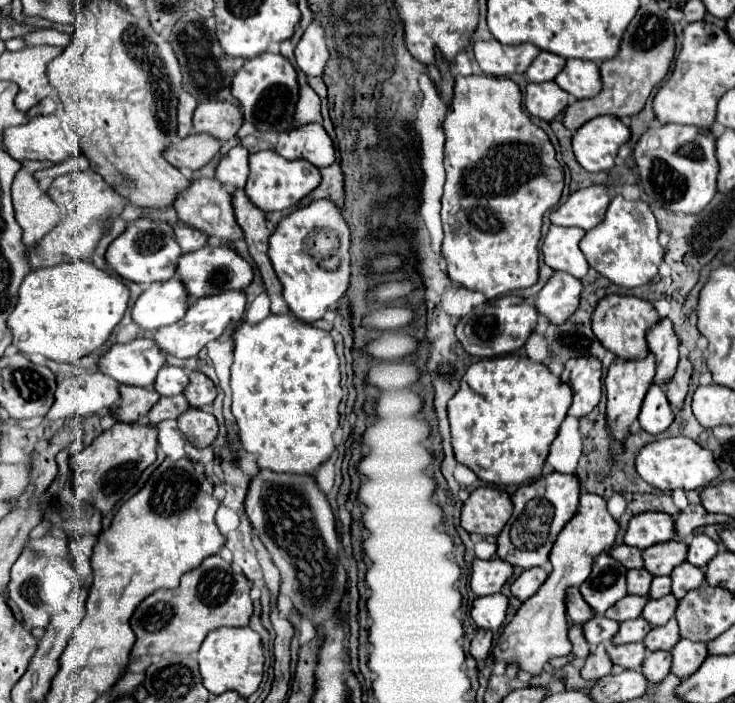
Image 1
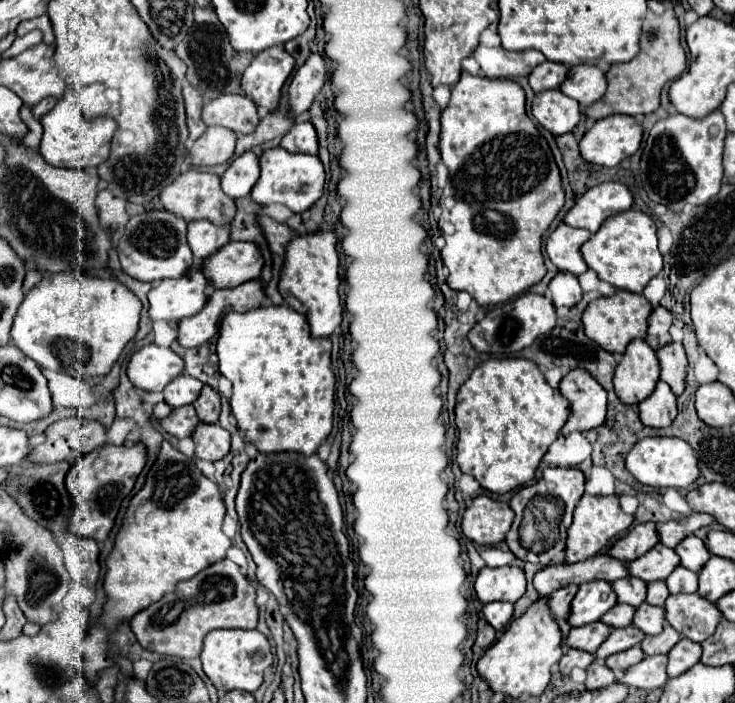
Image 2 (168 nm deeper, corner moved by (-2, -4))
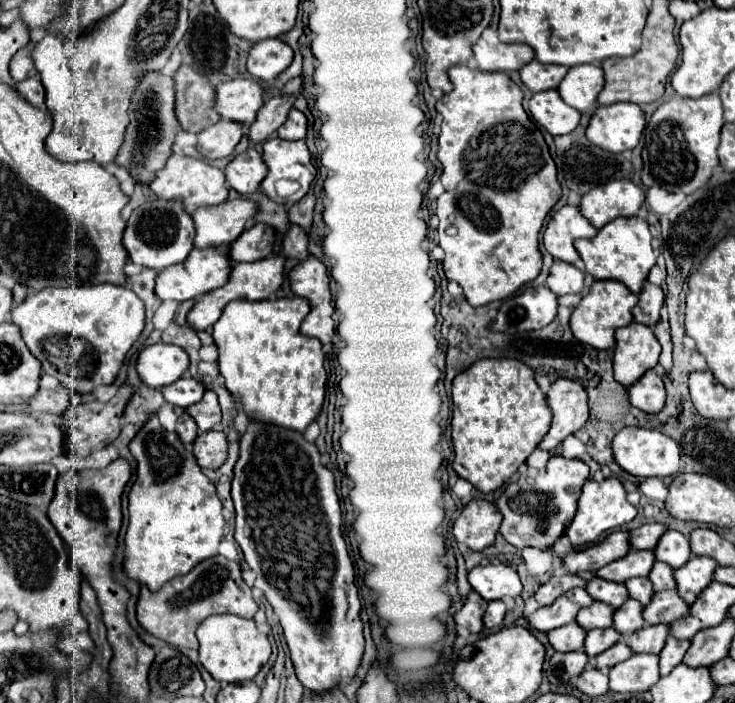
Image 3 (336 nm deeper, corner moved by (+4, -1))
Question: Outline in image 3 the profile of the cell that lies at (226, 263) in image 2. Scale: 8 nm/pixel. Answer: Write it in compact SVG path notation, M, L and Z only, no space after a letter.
M252 225L248 227L240 239L230 243L230 259L234 263L250 263L260 261L272 253L274 231L268 225Z

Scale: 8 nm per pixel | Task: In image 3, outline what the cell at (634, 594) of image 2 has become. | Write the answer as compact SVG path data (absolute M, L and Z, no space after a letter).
M594 577L592 581L588 581L586 591L596 601L608 603L612 607L620 607L630 597L626 587L624 587L624 583L612 583L612 581L606 581L606 579L600 579L600 577Z

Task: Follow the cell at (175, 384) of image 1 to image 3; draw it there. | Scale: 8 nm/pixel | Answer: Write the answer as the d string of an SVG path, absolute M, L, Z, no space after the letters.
M180 377L178 381L162 387L162 395L168 403L186 409L202 399L204 385L192 377Z

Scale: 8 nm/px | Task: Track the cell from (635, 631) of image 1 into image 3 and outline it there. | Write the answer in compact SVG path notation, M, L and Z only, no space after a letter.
M614 627L592 629L592 631L588 631L586 641L584 641L584 653L588 657L596 657L602 651L606 651L608 647L616 645L616 641L620 641L620 639L622 639L622 635Z

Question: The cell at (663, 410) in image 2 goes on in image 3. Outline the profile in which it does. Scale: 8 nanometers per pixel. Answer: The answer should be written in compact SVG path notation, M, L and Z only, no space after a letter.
M650 369L648 375L636 381L636 385L628 389L628 395L630 395L630 403L644 413L660 413L666 403L664 383L654 369Z

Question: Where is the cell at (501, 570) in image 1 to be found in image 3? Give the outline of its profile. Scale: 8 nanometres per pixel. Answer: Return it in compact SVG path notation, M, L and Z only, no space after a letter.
M478 565L468 573L468 581L472 589L476 589L476 593L486 601L518 597L522 591L516 569L508 565Z

